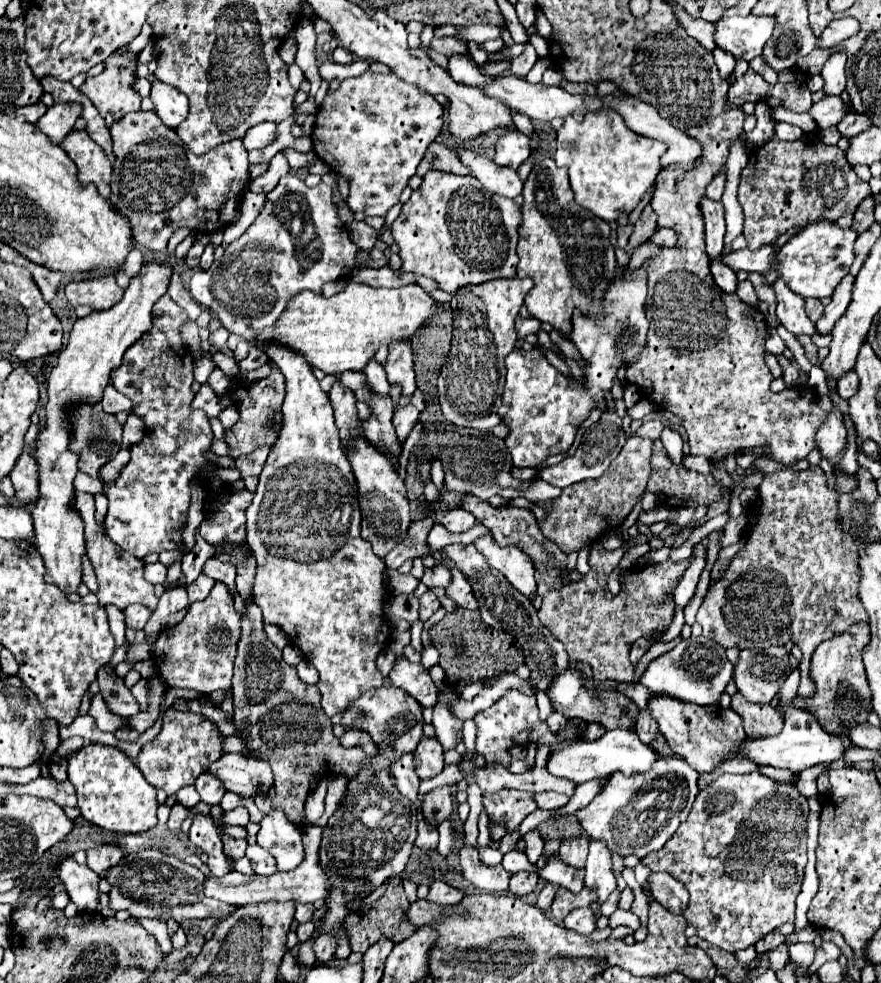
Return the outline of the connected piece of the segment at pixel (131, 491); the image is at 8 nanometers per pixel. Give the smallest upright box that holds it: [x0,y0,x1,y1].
[104,300,214,558]

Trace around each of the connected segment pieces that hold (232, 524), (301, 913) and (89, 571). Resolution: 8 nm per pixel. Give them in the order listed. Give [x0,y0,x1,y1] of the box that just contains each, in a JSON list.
[[200,490,252,546],[294,904,314,922],[82,554,98,594]]

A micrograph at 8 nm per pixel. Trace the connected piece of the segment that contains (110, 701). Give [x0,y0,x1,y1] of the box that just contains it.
[98,666,140,718]

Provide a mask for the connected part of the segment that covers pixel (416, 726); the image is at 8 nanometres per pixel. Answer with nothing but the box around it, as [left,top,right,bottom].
[342,684,422,758]

